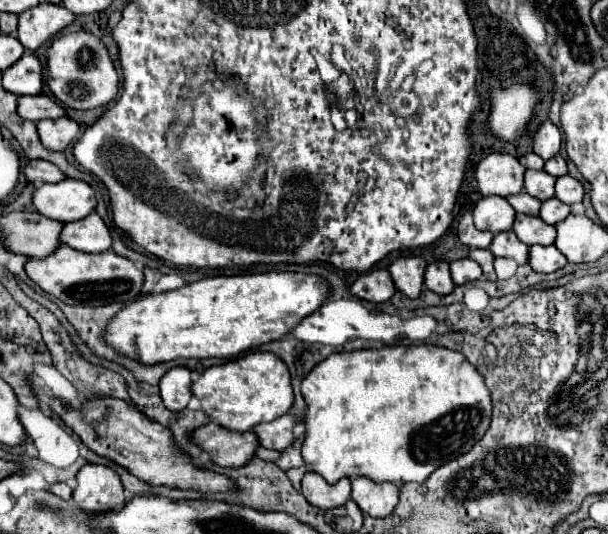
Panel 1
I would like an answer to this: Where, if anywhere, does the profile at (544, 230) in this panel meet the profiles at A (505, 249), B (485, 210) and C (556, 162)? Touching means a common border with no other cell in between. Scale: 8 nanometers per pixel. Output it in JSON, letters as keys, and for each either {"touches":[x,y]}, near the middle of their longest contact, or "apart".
{"A":{"touches":[519,238]},"B":{"touches":[513,221]},"C":"apart"}

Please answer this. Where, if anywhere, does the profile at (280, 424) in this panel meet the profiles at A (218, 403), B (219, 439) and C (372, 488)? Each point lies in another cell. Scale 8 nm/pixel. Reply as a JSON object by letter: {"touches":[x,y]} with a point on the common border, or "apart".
{"A":{"touches":[270,420]},"B":{"touches":[257,437]},"C":"apart"}

